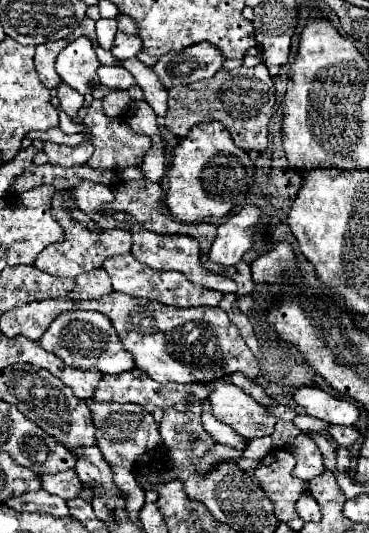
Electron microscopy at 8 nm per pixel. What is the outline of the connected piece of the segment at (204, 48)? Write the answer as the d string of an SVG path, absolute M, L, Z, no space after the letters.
M199 42L161 56L153 66L153 72L159 76L165 88L171 88L211 78L221 68L221 64L223 58L219 58L219 50L215 50L215 46L209 42Z

